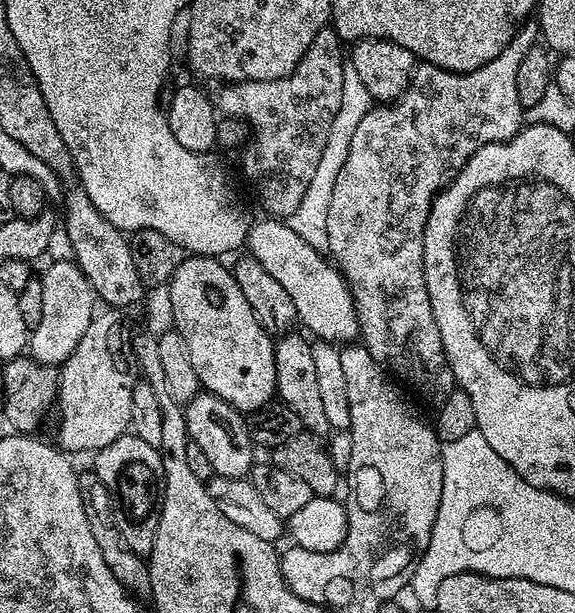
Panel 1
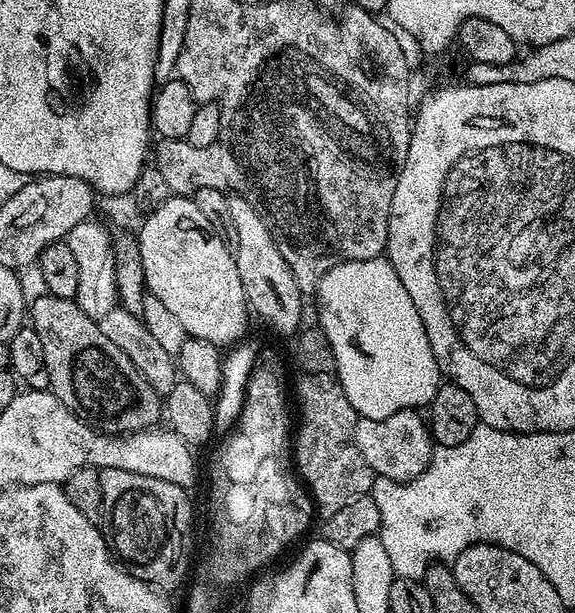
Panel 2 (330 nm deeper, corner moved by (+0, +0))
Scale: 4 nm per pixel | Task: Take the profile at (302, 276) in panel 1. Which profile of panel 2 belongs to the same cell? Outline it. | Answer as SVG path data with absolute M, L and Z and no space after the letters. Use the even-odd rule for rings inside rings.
M375 256L369 260L347 260L338 266L334 266L331 270L320 279L320 285L314 293L315 299L320 299L320 305L317 306L316 312L320 315L318 327L326 334L326 338L330 342L330 350L336 359L336 373L340 375L342 382L342 390L346 390L346 398L350 398L350 406L354 406L357 417L366 420L381 420L382 418L390 418L390 414L394 414L398 410L420 410L431 405L434 394L440 389L442 383L442 373L438 362L434 358L434 350L430 350L430 338L426 338L426 326L422 326L422 318L418 318L418 310L414 306L414 301L410 298L410 294L406 294L406 286L402 286L402 282L398 279L398 274L394 274L394 266L384 256Z

